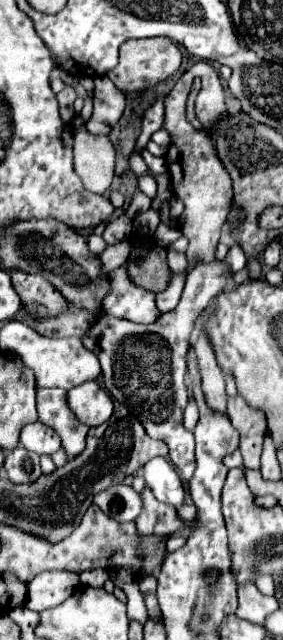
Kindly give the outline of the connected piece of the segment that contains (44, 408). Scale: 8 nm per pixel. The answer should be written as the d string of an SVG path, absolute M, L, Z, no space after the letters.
M38 388L38 416L40 422L48 424L62 438L62 446L66 448L68 458L78 456L86 446L88 426L80 426L72 410L68 410L68 402L64 402L66 390L62 388Z

